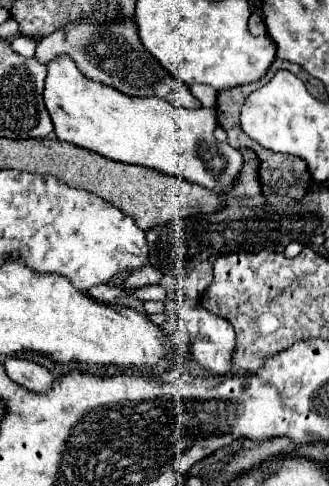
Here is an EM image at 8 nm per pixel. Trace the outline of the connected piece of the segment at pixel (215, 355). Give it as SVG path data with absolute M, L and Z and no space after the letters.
M182 300L174 304L174 314L178 320L178 330L182 334L186 334L190 340L198 338L198 334L202 334L202 342L190 342L190 350L196 358L198 364L202 364L204 368L208 368L210 372L218 374L218 376L226 376L232 374L232 364L234 364L234 348L236 348L236 338L234 338L234 328L220 316L214 316L212 312L204 310L200 306L200 302L192 302L192 300Z

